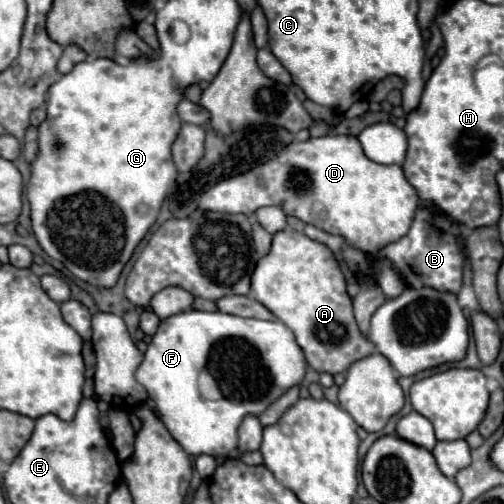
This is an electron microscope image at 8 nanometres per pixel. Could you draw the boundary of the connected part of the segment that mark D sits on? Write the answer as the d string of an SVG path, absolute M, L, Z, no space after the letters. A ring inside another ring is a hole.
M326 135L326 137L310 137L308 141L292 141L288 147L284 147L284 149L282 149L274 159L270 159L268 163L264 163L264 165L260 165L260 167L254 167L252 171L248 171L248 173L244 173L244 175L236 175L236 177L232 177L232 179L226 179L226 181L216 183L216 185L210 187L206 193L202 193L202 197L200 197L200 201L198 201L198 209L202 209L202 211L244 213L244 215L252 215L256 209L266 207L266 205L276 205L276 207L282 205L284 211L292 211L292 213L288 213L288 215L294 215L294 217L302 219L304 223L312 223L312 225L324 229L324 231L330 233L330 235L340 235L348 245L352 245L352 247L356 247L356 249L360 249L360 251L364 251L364 253L378 253L380 249L384 249L386 245L398 241L400 237L404 237L404 235L408 233L408 229L410 229L410 225L412 225L412 219L414 219L414 213L416 213L416 209L418 209L418 205L420 205L420 199L418 199L416 189L406 181L406 175L404 175L404 171L402 171L400 165L380 165L380 163L374 163L372 159L368 159L368 157L364 155L362 145L360 145L360 141L358 141L356 137L350 137L350 135L328 137L328 135Z

